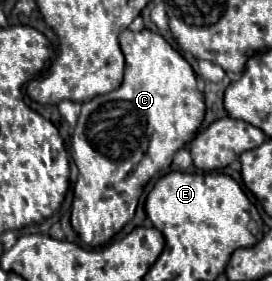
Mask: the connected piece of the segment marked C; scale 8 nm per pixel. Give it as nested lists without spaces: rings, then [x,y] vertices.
[[[123,29],[119,33],[119,45],[125,55],[121,87],[83,103],[71,137],[71,157],[79,169],[79,179],[75,183],[70,221],[79,239],[93,248],[108,244],[134,216],[143,187],[161,169],[171,167],[175,151],[185,147],[197,135],[205,115],[203,93],[197,89],[197,79],[191,65],[159,33],[149,29],[139,33]]]

